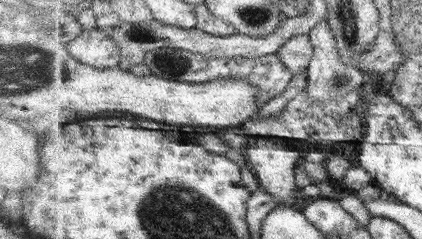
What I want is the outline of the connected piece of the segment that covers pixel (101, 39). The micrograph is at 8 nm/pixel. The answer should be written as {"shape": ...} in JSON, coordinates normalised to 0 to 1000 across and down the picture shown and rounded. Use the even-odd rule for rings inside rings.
{"shape":[[[230,113],[201,121],[180,163],[156,184],[175,247],[227,289],[261,289],[287,264],[287,192],[258,138]]]}

